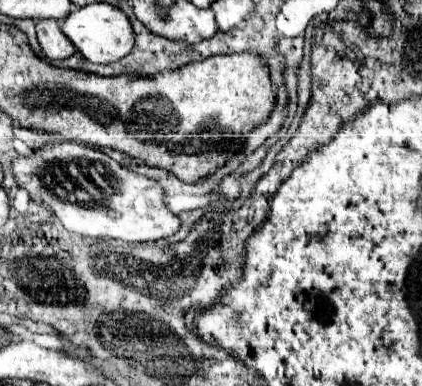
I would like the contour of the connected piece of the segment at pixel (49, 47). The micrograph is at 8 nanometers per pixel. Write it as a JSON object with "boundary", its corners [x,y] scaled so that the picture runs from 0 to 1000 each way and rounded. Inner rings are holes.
{"boundary":[[[130,49],[88,54],[88,101],[97,111],[107,148],[121,153],[121,158],[159,153],[178,137],[173,111],[149,91],[140,54],[130,54]]]}

